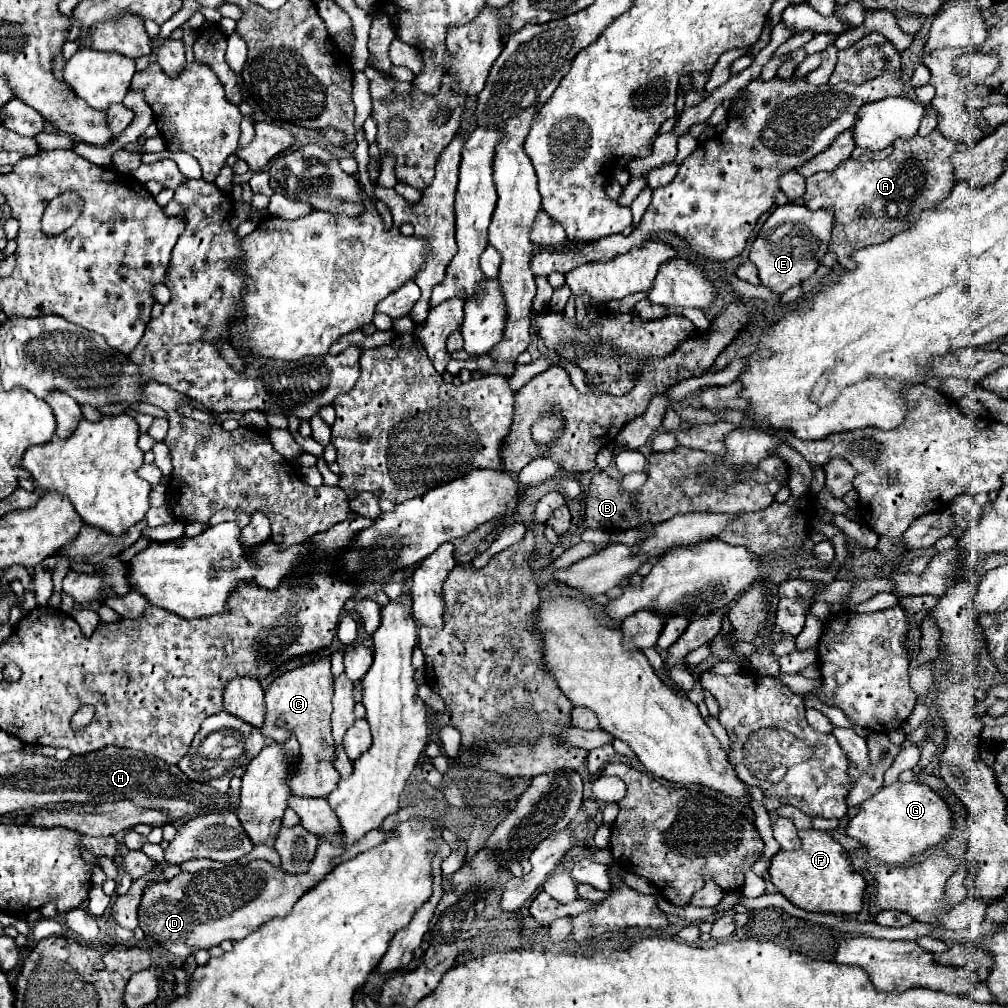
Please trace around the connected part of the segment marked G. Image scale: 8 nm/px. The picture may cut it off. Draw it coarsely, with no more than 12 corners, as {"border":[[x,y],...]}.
{"border":[[896,781],[846,833],[904,865],[950,839],[952,811],[928,785]]}

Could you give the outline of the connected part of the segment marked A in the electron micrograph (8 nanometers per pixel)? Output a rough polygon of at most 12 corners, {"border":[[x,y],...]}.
{"border":[[938,129],[896,139],[884,161],[848,159],[806,179],[834,207],[844,269],[942,203],[950,155]]}

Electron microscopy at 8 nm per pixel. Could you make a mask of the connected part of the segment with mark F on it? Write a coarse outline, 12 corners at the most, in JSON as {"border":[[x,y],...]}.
{"border":[[800,831],[770,881],[796,907],[854,915],[866,881],[826,831]]}

